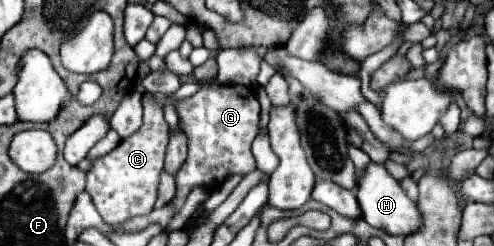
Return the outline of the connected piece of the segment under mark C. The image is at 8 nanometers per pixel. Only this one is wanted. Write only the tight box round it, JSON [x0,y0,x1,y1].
[87,98,169,226]

